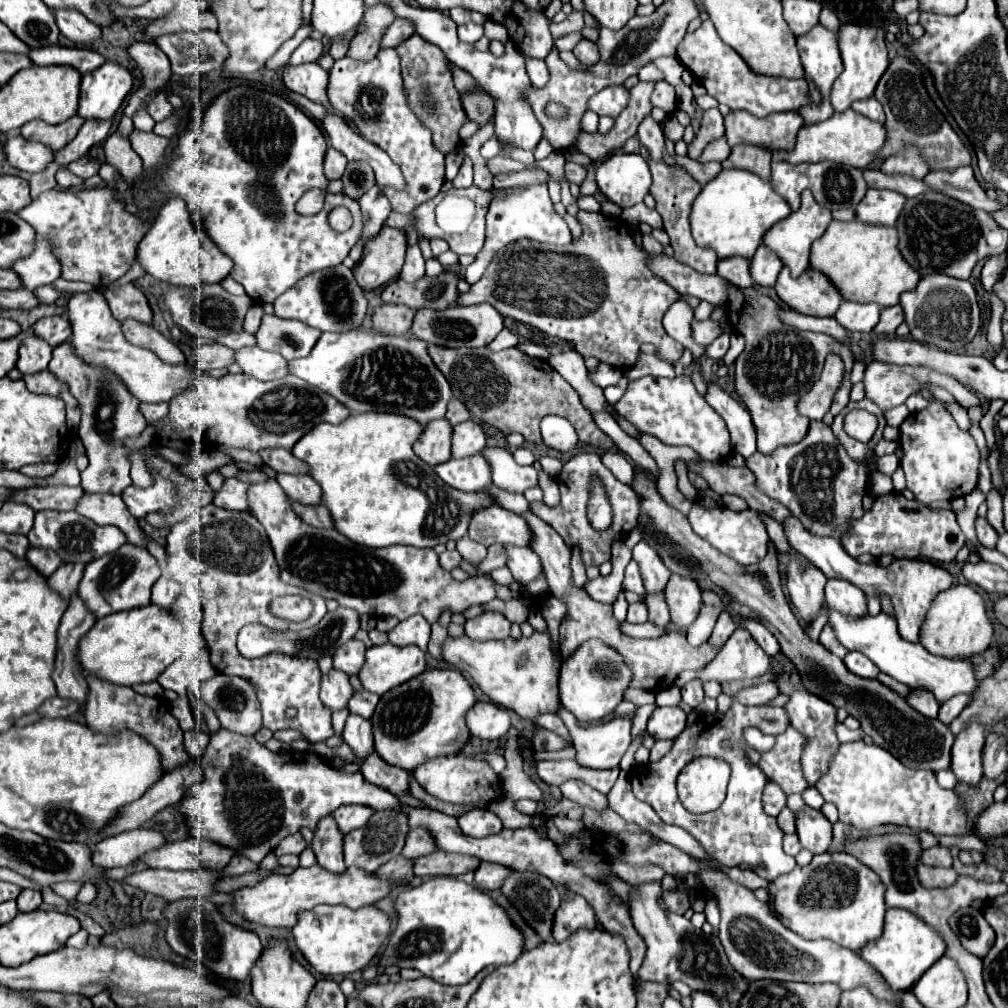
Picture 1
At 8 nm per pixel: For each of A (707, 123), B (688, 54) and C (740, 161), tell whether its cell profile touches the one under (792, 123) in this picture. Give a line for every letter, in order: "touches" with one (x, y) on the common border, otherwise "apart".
A: touches (724, 126)
B: touches (762, 117)
C: touches (756, 145)

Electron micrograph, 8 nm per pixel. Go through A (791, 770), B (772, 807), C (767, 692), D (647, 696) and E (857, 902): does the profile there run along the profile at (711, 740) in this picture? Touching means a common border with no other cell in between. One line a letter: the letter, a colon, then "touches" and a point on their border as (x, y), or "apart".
A: touches (762, 771)
B: touches (762, 802)
C: touches (746, 704)
D: apart
E: touches (783, 874)

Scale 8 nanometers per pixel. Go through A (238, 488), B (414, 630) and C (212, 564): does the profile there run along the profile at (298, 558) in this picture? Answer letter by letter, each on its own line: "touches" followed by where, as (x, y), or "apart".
A: touches (247, 497)
B: touches (420, 615)
C: touches (278, 564)

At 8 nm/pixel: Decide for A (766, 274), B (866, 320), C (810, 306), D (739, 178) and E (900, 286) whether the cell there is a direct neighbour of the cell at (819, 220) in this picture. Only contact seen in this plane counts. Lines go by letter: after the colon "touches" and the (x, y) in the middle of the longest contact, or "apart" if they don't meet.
A: touches (774, 253)
B: apart
C: touches (795, 276)
D: touches (772, 225)
E: touches (815, 242)

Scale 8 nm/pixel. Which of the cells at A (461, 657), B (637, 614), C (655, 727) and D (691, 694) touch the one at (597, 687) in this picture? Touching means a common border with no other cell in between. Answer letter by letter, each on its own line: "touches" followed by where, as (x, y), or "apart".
A: touches (557, 684)
B: apart
C: apart
D: apart

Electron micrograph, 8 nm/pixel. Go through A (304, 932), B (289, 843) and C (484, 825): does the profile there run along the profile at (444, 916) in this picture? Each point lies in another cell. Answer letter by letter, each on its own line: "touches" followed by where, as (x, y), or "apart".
A: touches (385, 942)
B: apart
C: apart

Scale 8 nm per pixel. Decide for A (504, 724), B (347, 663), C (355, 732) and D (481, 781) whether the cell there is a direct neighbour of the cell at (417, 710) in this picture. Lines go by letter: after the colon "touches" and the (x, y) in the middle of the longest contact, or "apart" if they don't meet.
A: touches (464, 720)
B: apart
C: touches (372, 734)
D: touches (430, 758)

